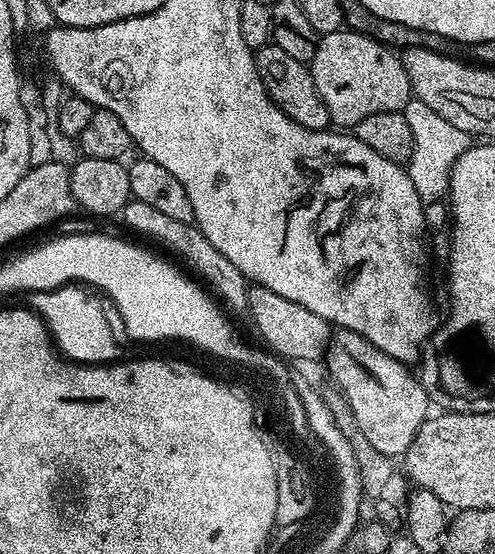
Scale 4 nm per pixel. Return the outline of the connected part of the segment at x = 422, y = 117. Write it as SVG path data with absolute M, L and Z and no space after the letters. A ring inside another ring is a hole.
M416 100L409 101L403 113L407 124L411 124L413 137L413 151L407 163L411 184L415 184L415 192L419 192L422 203L444 199L449 189L449 173L453 171L455 160L459 160L459 156L463 156L463 152L469 149L470 135L455 128L455 124L447 124L443 116L431 112L427 104Z

